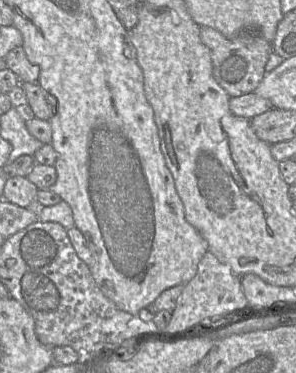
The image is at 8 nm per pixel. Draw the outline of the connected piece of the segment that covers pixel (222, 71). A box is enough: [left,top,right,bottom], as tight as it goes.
[200,26,273,98]

